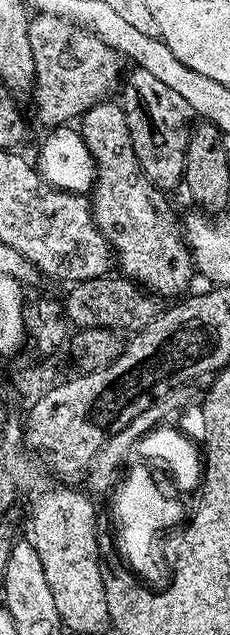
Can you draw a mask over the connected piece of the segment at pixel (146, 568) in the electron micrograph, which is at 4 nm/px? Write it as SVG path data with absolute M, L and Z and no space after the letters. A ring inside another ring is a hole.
M137 463L138 464L132 466L130 464L127 467L127 470L129 470L126 476L124 477L123 475L121 477L121 480L117 483L114 490L114 493L116 492L114 496L114 510L120 526L120 546L125 556L123 556L123 559L135 573L141 576L145 585L155 591L164 591L164 589L168 588L171 584L172 568L169 563L168 565L166 564L166 560L162 556L162 546L157 538L162 530L176 525L181 520L184 508L180 501L168 496L163 496L147 463Z

